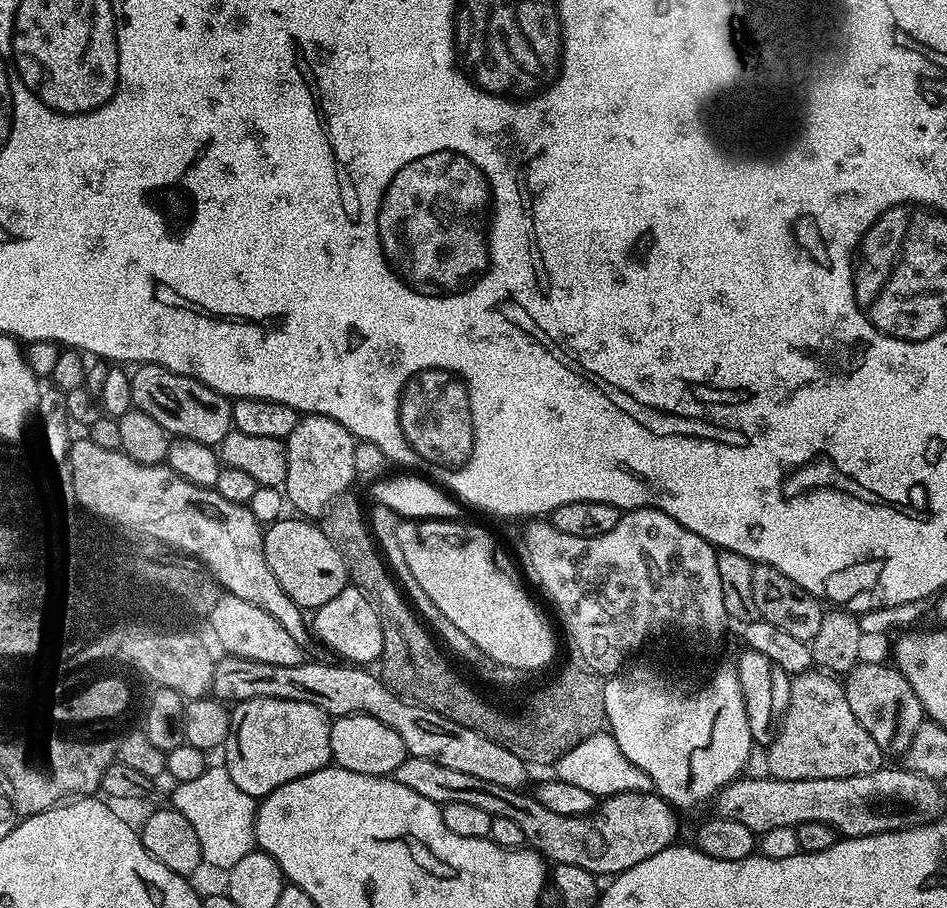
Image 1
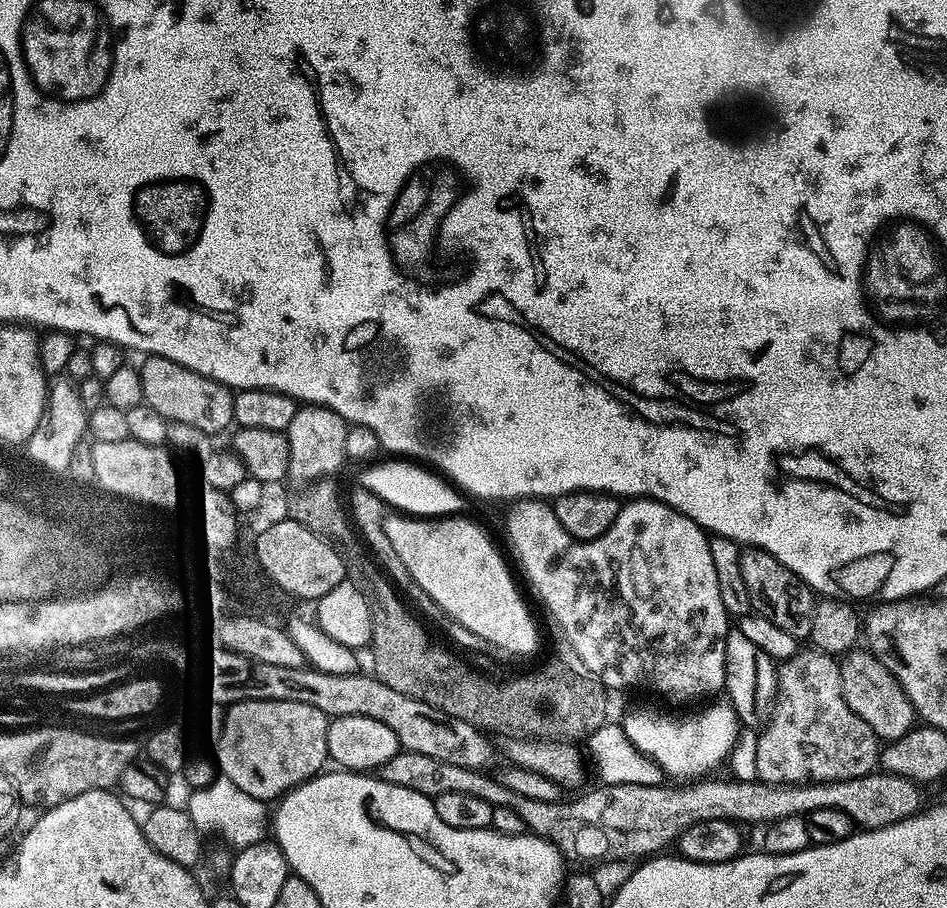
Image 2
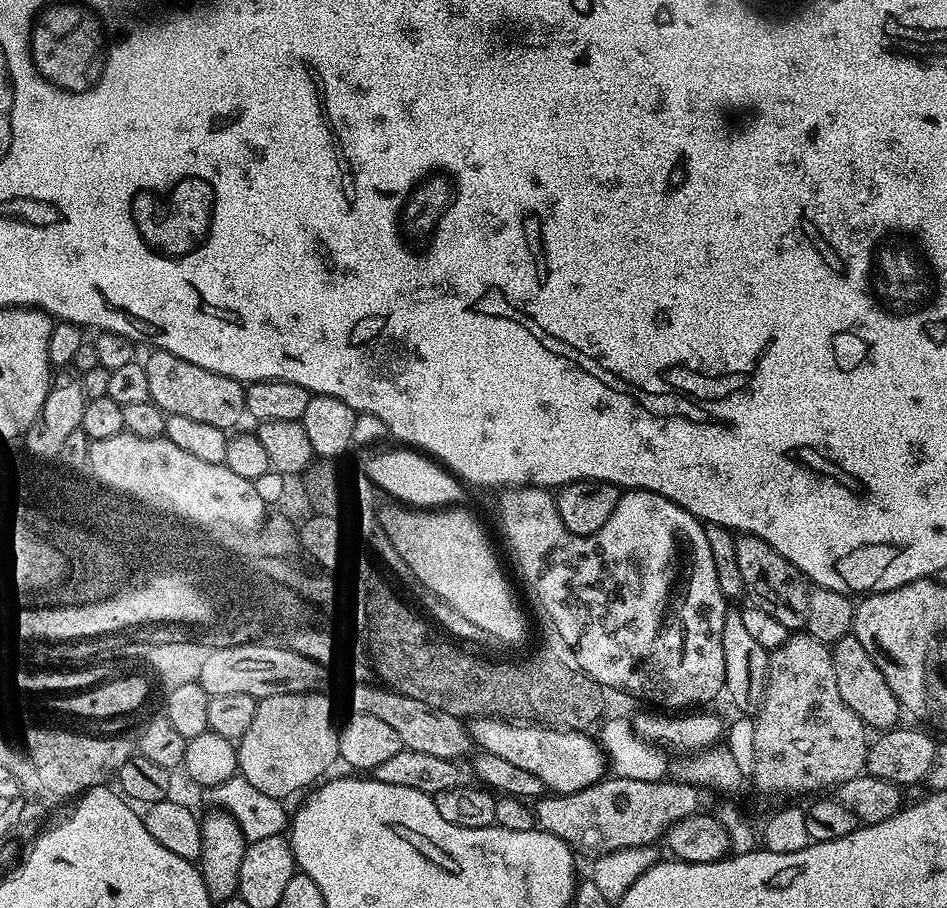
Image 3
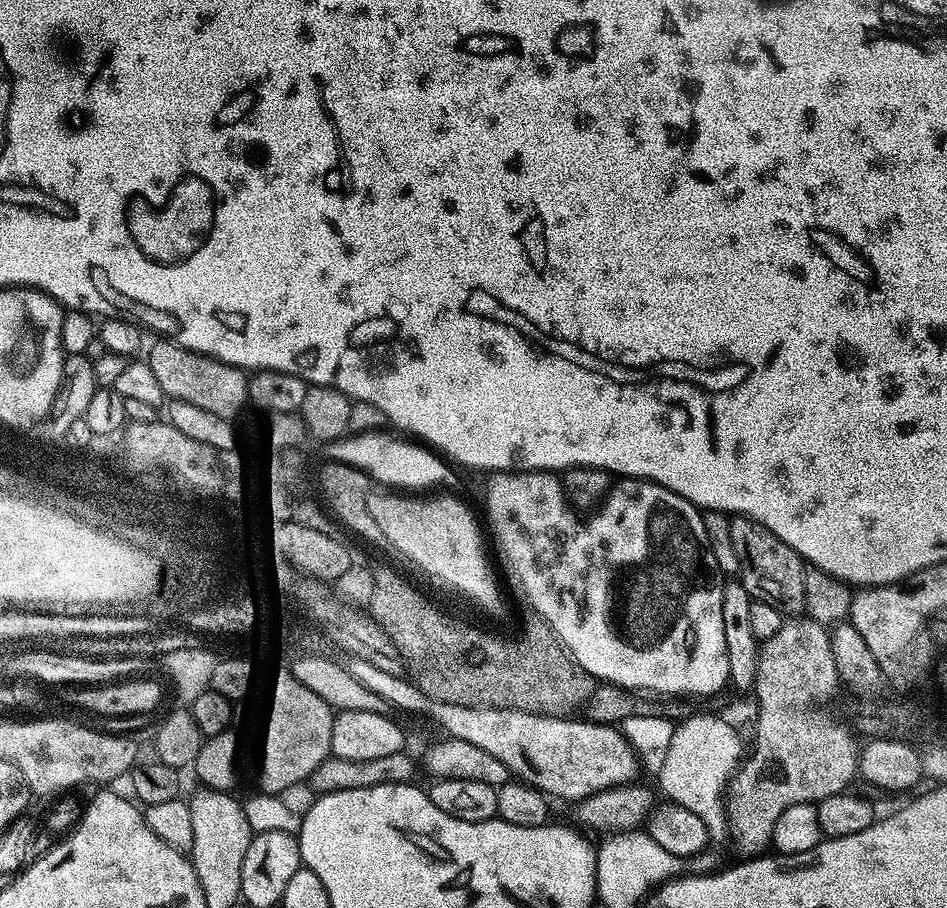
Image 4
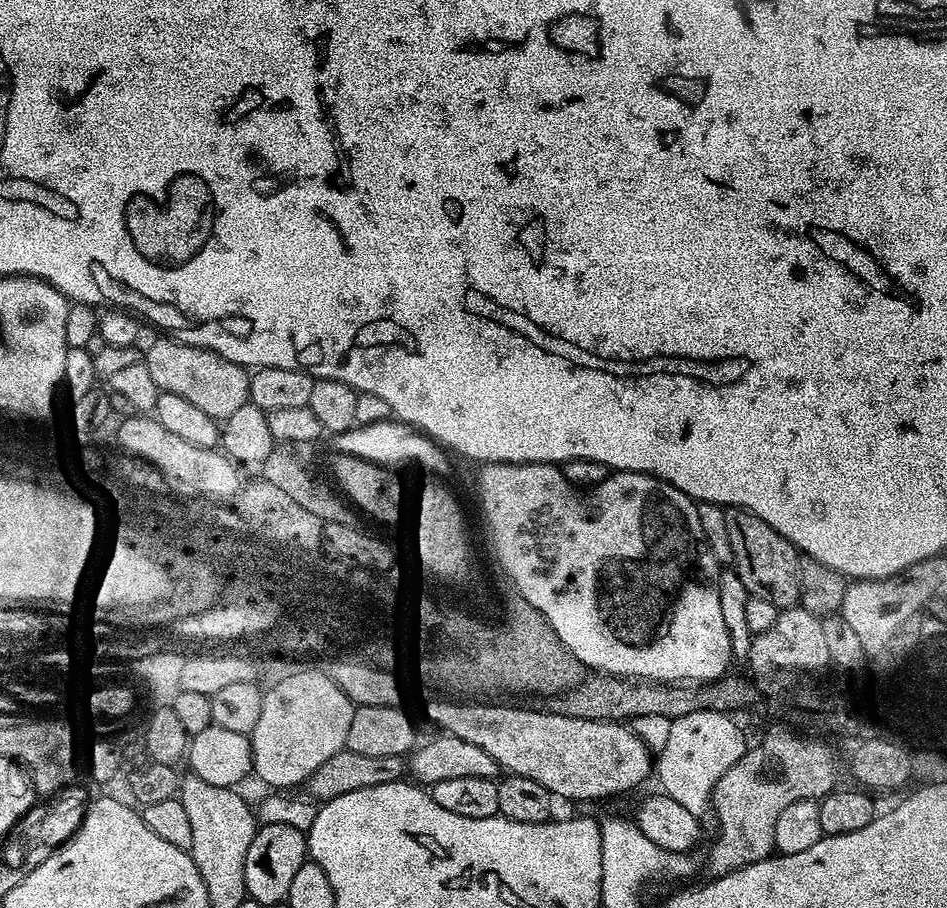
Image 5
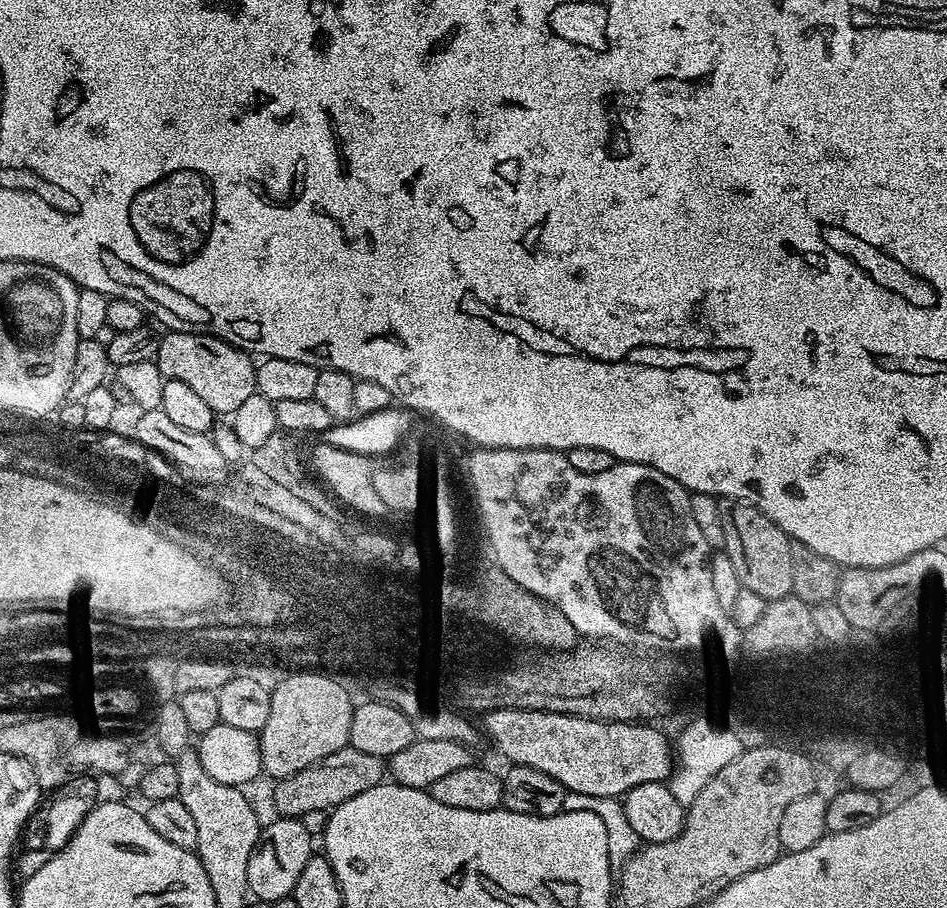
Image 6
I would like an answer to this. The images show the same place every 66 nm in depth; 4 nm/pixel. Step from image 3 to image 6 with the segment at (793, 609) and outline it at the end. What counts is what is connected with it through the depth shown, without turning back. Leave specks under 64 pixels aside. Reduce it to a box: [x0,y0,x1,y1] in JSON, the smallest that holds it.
[720,502,794,602]

